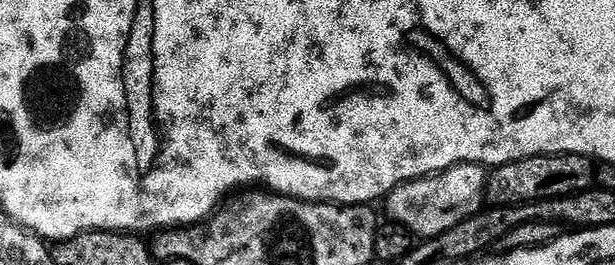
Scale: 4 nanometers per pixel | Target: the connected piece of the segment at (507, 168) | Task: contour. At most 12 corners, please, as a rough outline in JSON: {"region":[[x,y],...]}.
{"region":[[531,156],[491,169],[486,196],[519,206],[597,187],[591,156]]}

